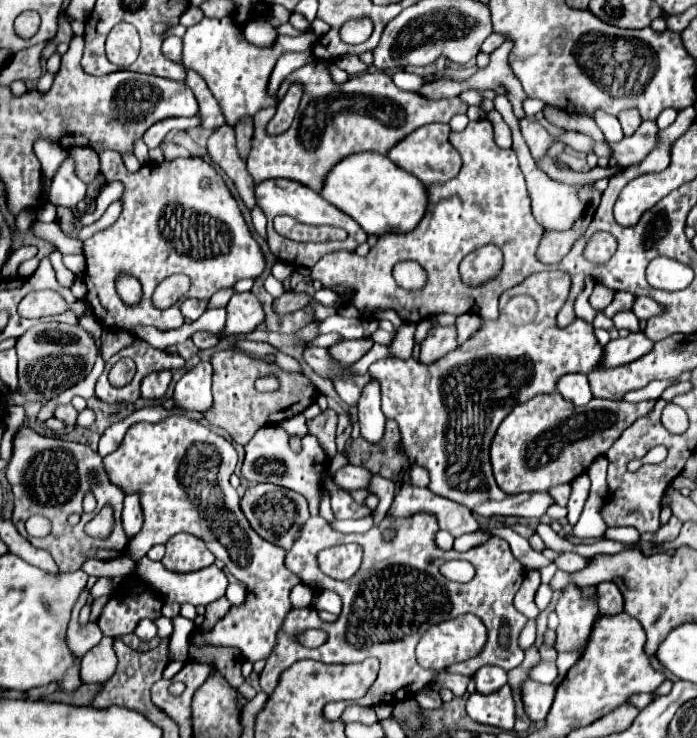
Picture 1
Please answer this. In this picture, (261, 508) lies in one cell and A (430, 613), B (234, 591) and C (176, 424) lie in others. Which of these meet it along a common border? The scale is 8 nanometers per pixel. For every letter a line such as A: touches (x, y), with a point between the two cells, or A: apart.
A: touches (299, 533)
B: apart
C: touches (257, 532)

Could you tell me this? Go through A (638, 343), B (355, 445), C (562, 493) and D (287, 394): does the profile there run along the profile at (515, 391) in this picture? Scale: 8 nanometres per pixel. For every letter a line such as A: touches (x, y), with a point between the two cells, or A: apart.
A: touches (603, 355)
B: touches (398, 426)
C: touches (551, 496)
D: apart

